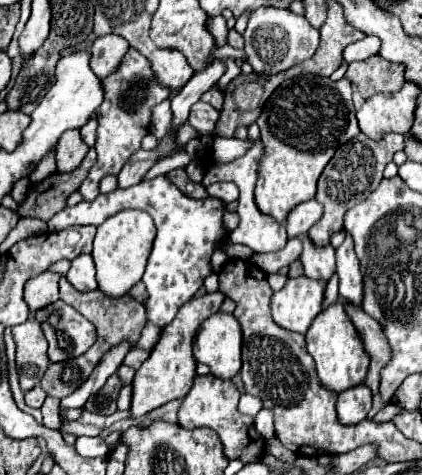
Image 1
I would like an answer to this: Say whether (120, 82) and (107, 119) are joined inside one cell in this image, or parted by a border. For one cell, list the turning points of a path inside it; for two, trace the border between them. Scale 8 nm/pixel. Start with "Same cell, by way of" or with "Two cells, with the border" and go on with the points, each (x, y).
Same cell, by way of (115, 100)

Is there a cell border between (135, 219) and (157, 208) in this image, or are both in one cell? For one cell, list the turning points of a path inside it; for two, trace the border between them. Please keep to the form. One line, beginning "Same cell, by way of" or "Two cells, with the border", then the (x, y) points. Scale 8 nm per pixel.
Two cells, with the border (97, 227), (110, 218), (110, 216), (129, 209), (143, 210), (152, 217), (156, 225), (157, 234), (142, 281)

